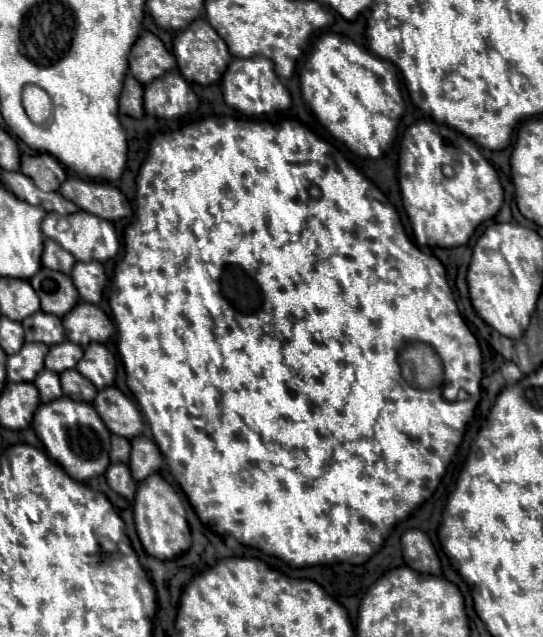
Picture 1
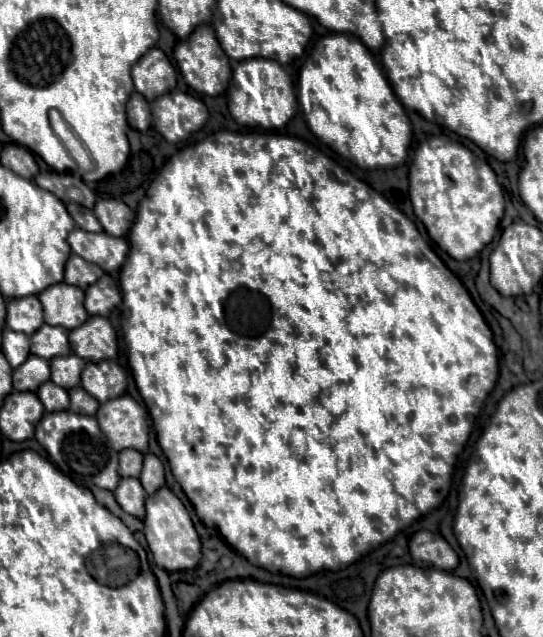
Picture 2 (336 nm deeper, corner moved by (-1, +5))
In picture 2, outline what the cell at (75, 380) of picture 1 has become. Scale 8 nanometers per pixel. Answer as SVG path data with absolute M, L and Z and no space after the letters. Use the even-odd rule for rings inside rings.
M77 386L75 390L69 390L69 398L71 398L71 410L75 410L77 414L95 416L99 402L95 402L95 398L91 398L91 394L87 394L81 386Z

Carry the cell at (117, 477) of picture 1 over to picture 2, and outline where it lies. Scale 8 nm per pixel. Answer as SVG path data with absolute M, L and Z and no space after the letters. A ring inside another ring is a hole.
M121 478L113 494L127 514L137 518L145 516L145 490L137 478Z

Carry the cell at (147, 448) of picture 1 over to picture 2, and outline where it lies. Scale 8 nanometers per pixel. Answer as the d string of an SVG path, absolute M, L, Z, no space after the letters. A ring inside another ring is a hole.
M145 454L143 472L141 472L139 480L141 480L147 494L153 494L155 490L165 486L165 470L163 470L163 464L161 464L161 460L157 456Z

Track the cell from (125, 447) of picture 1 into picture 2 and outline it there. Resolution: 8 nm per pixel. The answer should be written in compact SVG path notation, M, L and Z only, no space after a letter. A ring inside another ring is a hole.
M123 450L119 454L119 476L121 478L139 478L143 468L143 454L137 450Z

